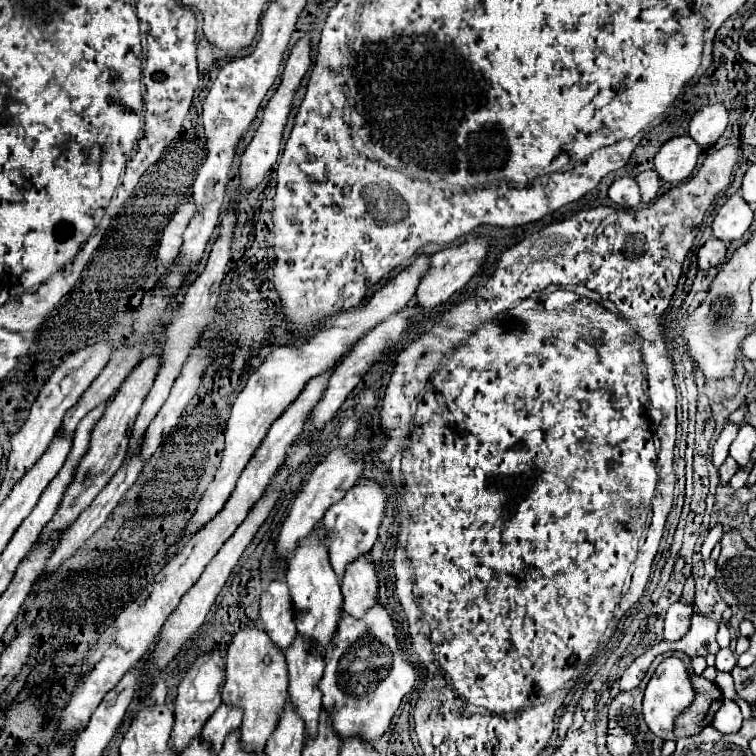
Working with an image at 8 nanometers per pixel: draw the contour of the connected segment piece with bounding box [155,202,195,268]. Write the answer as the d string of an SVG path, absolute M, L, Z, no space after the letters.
M185 202L175 212L173 220L163 230L163 238L161 238L157 254L155 254L155 268L167 268L173 262L173 258L177 256L177 248L181 248L181 234L185 232L193 212L195 212L193 202Z

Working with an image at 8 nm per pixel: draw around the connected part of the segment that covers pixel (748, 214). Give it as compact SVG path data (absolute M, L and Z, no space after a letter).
M735 192L717 212L713 220L713 236L719 240L739 240L753 222L753 210L743 200L741 192Z

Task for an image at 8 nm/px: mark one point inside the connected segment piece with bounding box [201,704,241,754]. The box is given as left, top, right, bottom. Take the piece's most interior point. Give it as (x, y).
(226, 720)

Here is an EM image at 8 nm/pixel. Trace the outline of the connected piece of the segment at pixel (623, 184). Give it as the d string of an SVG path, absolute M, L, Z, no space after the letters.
M617 178L609 188L609 198L623 208L635 208L641 202L635 178Z

